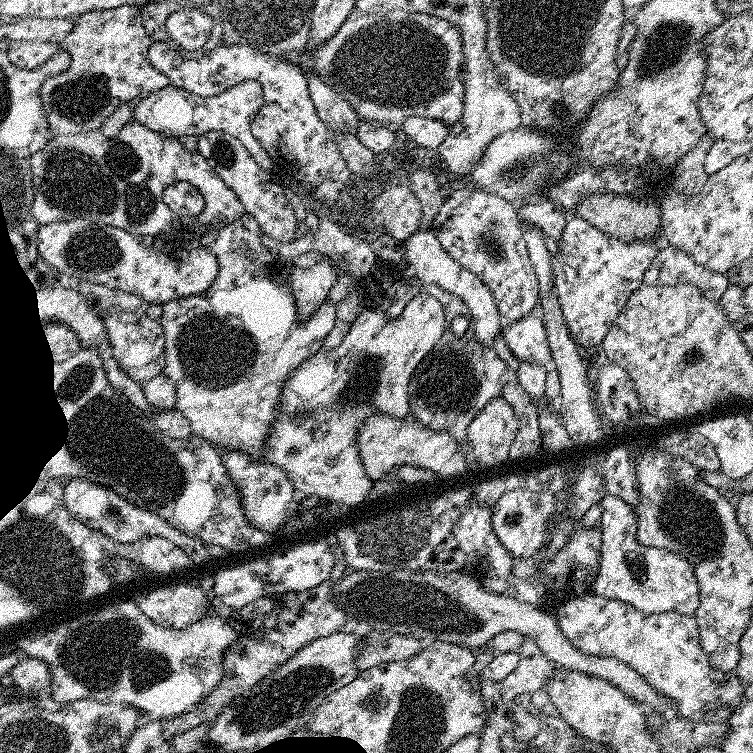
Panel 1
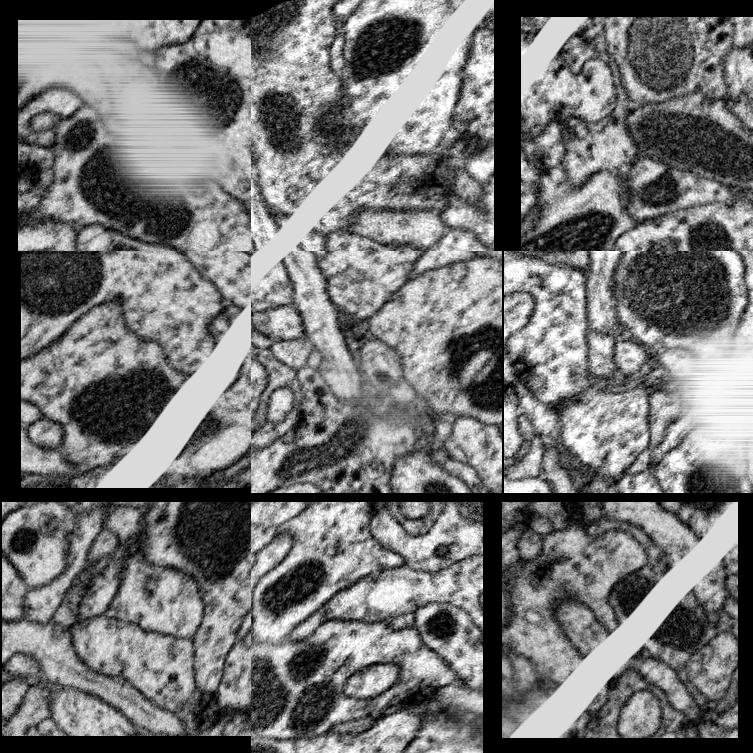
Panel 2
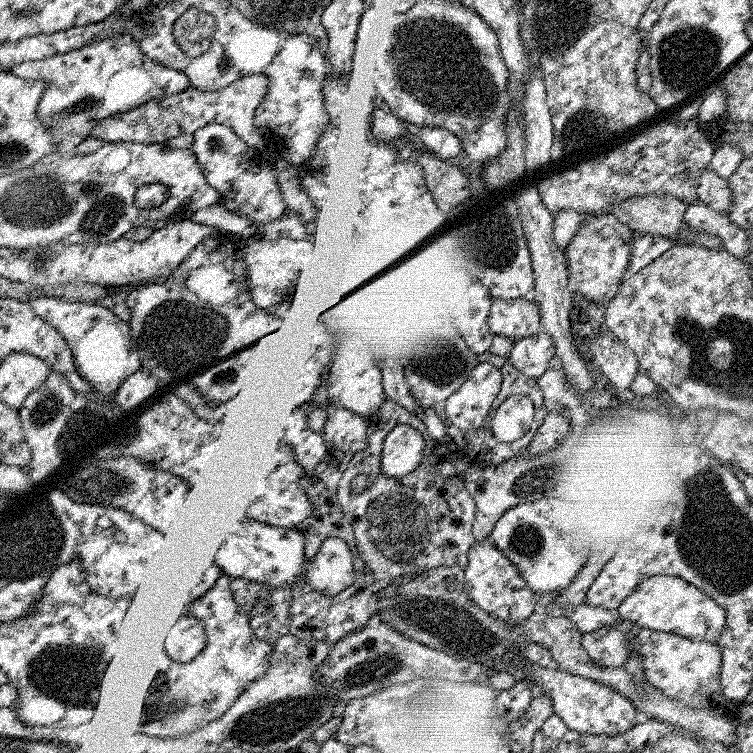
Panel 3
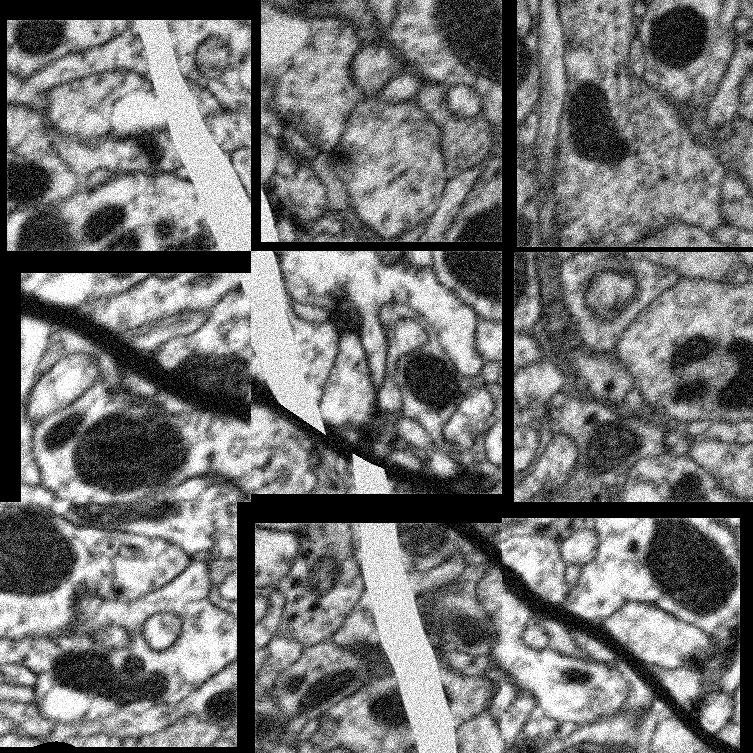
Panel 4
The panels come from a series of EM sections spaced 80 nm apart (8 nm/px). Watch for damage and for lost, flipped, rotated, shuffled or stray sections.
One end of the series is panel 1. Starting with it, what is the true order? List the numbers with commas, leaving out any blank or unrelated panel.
1, 2, 3, 4

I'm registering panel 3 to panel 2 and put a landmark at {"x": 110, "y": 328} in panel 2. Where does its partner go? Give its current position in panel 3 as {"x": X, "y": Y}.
{"x": 73, "y": 591}

